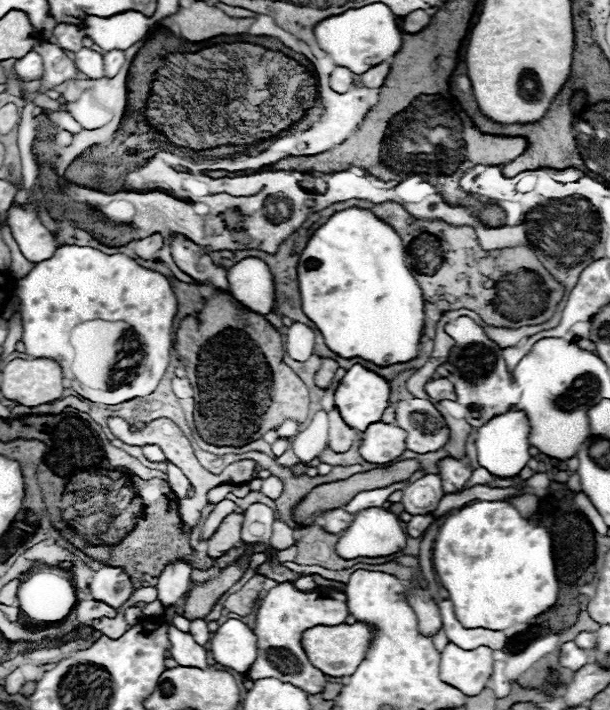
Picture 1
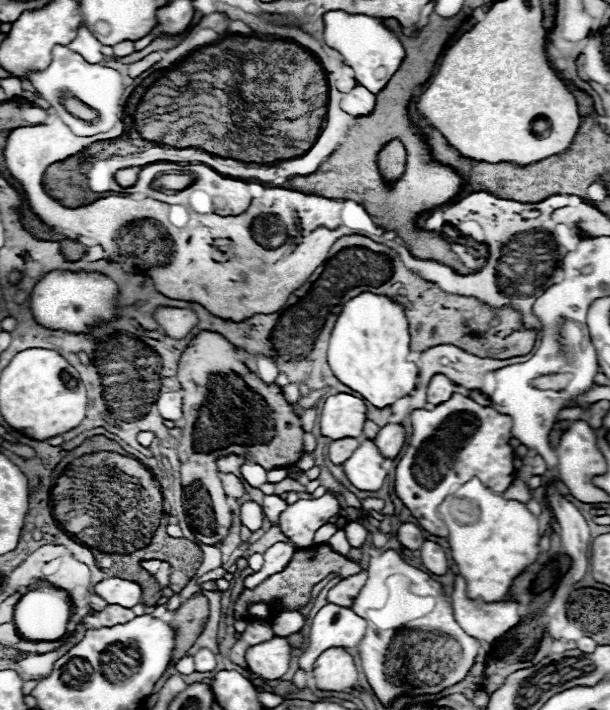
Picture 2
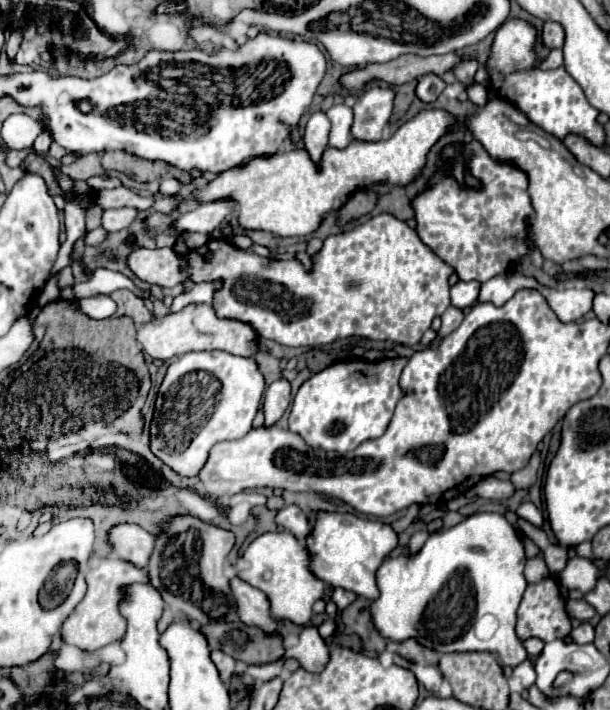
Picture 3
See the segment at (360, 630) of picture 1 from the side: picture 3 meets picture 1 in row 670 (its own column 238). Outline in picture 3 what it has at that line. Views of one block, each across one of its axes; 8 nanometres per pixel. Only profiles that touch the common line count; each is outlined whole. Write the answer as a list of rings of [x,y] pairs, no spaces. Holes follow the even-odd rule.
[[[188,304],[180,312],[156,318],[136,332],[136,340],[144,348],[144,352],[152,356],[152,360],[162,362],[192,350],[226,350],[238,356],[254,356],[260,350],[254,336],[254,328],[250,324],[238,320],[222,320],[208,304]]]

